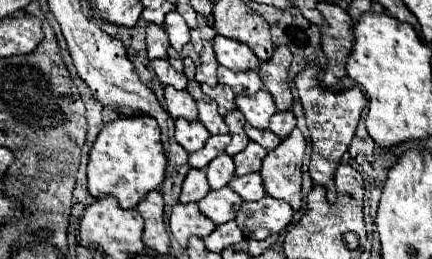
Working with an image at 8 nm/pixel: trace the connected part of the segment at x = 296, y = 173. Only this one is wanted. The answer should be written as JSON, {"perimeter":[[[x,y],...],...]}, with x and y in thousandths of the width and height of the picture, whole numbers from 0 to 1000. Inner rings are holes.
{"perimeter":[[[683,498],[650,560],[609,614],[604,683],[623,761],[664,776],[683,815],[697,807],[697,637],[706,598],[706,529]]]}

